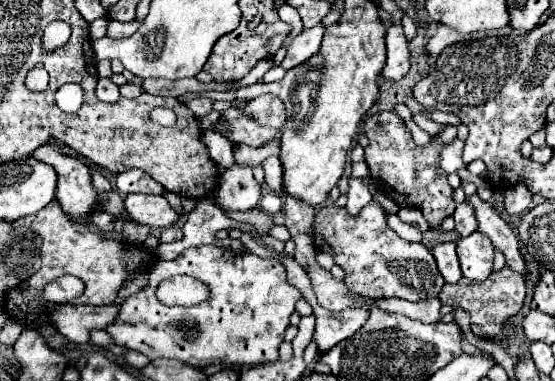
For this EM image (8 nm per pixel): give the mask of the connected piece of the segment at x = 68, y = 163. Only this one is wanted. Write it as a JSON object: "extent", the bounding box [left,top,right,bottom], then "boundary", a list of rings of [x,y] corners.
{"extent":[33,141,97,219],"boundary":[[[53,141],[37,147],[33,157],[57,171],[59,181],[55,197],[71,219],[83,219],[97,207],[97,191],[91,183],[89,169],[81,159],[63,155]]]}

